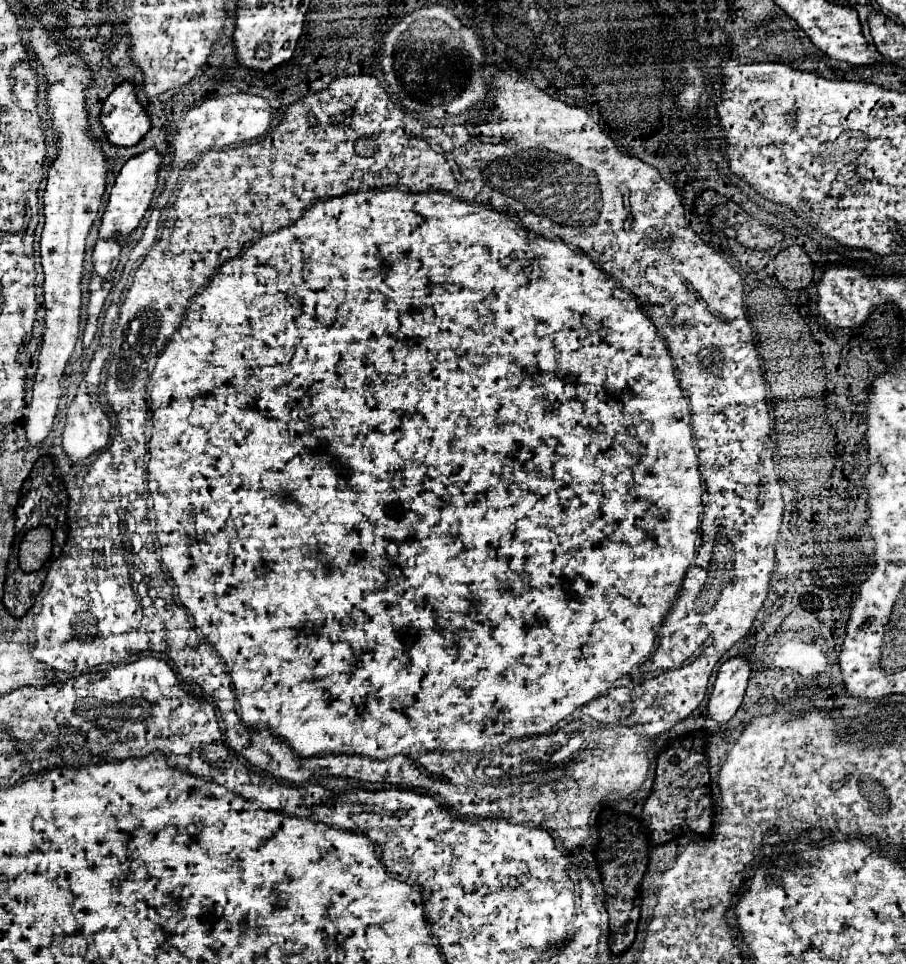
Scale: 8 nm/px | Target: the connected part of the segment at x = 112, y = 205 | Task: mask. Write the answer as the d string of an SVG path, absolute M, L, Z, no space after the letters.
M147 149L145 153L131 157L121 173L115 179L115 185L111 189L109 195L109 203L101 221L101 229L99 229L99 239L119 239L119 241L127 241L129 235L139 227L145 211L149 209L149 203L153 199L155 193L155 185L157 185L157 171L161 165L161 155L155 149Z

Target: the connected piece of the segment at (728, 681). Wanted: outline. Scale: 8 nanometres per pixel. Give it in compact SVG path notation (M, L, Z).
M733 657L721 665L707 703L709 717L713 717L719 725L727 723L737 713L745 697L749 673L751 667L745 657Z

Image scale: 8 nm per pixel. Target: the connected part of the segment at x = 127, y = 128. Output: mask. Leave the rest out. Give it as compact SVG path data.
M121 83L103 103L99 121L103 125L107 141L115 147L137 145L151 129L149 115L135 99L133 89L133 83Z

